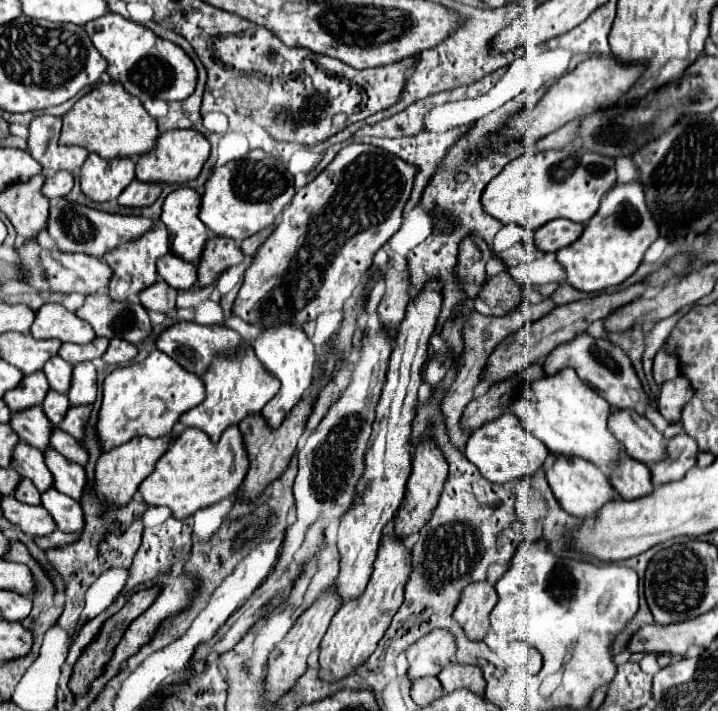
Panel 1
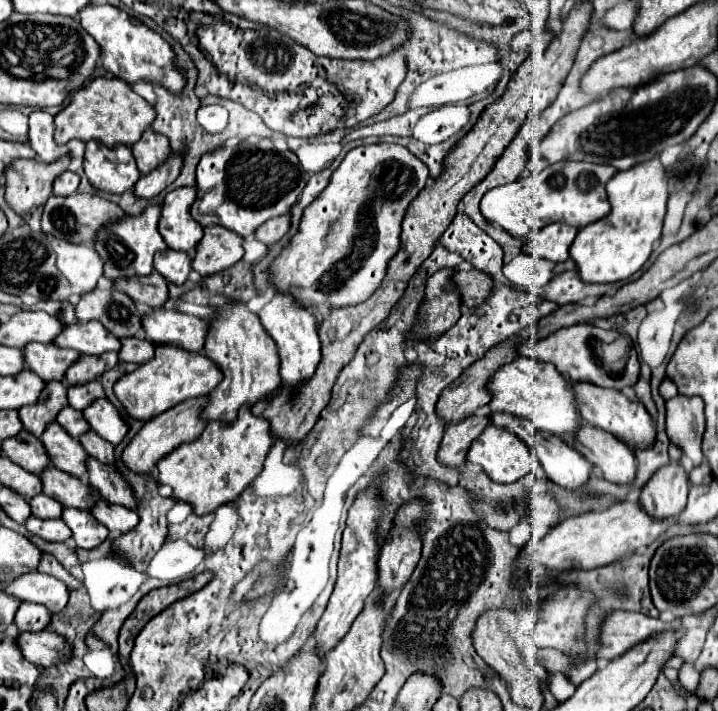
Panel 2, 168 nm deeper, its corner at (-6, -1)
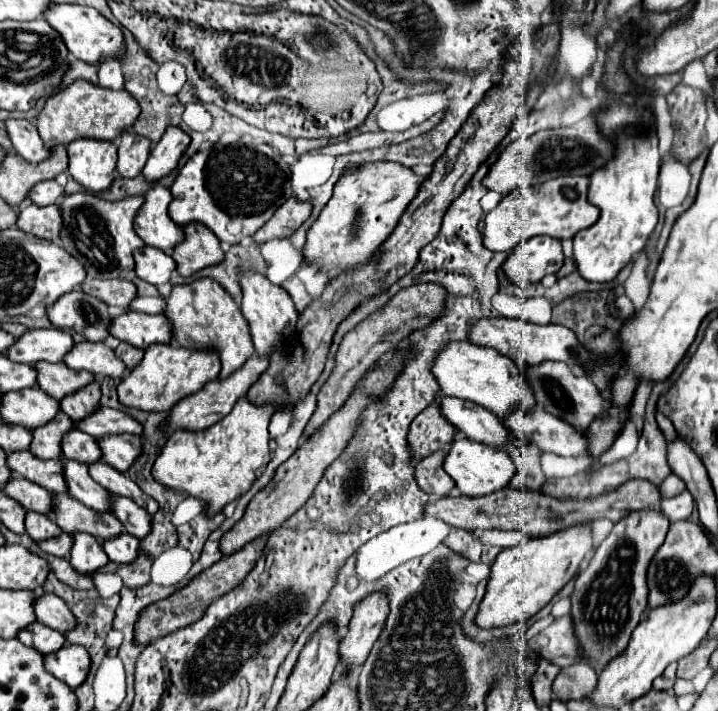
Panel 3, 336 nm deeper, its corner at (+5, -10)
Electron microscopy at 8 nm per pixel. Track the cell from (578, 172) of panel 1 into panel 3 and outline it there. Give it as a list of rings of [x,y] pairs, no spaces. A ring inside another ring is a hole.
[[[557,177],[541,185],[513,189],[501,203],[485,215],[485,233],[483,245],[489,251],[503,251],[511,253],[517,243],[531,239],[535,235],[549,235],[553,239],[573,239],[577,231],[591,227],[597,217],[599,209],[587,201],[589,179],[587,177]]]

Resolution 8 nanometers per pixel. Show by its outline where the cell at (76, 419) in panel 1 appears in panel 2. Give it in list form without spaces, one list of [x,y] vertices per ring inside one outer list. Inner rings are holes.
[[[88,430],[88,434],[78,436],[78,442],[84,446],[84,450],[90,456],[98,458],[100,462],[104,462],[104,464],[114,462],[114,446],[108,440],[104,440],[102,436],[98,436],[94,430]]]

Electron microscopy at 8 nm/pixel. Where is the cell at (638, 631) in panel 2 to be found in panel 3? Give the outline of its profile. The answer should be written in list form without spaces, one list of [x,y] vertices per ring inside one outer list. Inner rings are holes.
[[[569,615],[553,619],[553,623],[539,631],[535,637],[527,641],[529,651],[537,653],[539,657],[551,661],[557,667],[571,667],[573,663],[579,663],[579,651],[577,641],[573,639],[573,621]]]

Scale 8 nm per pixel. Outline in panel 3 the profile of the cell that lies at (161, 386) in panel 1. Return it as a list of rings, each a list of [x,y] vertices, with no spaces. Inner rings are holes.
[[[155,343],[145,349],[143,361],[129,371],[129,375],[119,383],[119,401],[127,407],[137,407],[143,411],[169,411],[183,397],[193,395],[205,387],[205,383],[217,379],[221,371],[219,353],[211,349],[185,349],[173,343]]]

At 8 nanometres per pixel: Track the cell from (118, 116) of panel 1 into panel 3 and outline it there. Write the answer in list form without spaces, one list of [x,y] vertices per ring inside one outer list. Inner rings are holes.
[[[79,79],[45,101],[43,111],[35,117],[35,127],[45,147],[53,149],[55,145],[67,145],[69,141],[75,141],[79,137],[113,141],[123,133],[123,129],[135,123],[137,115],[139,115],[139,103],[133,95],[129,95],[129,91],[103,89],[99,85]]]

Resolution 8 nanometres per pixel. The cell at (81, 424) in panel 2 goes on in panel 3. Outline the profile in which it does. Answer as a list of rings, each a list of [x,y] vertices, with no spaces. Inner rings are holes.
[[[79,429],[69,431],[69,435],[65,435],[65,443],[61,443],[61,447],[63,447],[65,459],[79,461],[79,463],[85,463],[85,465],[97,463],[103,457],[99,443],[91,435],[87,435]]]

